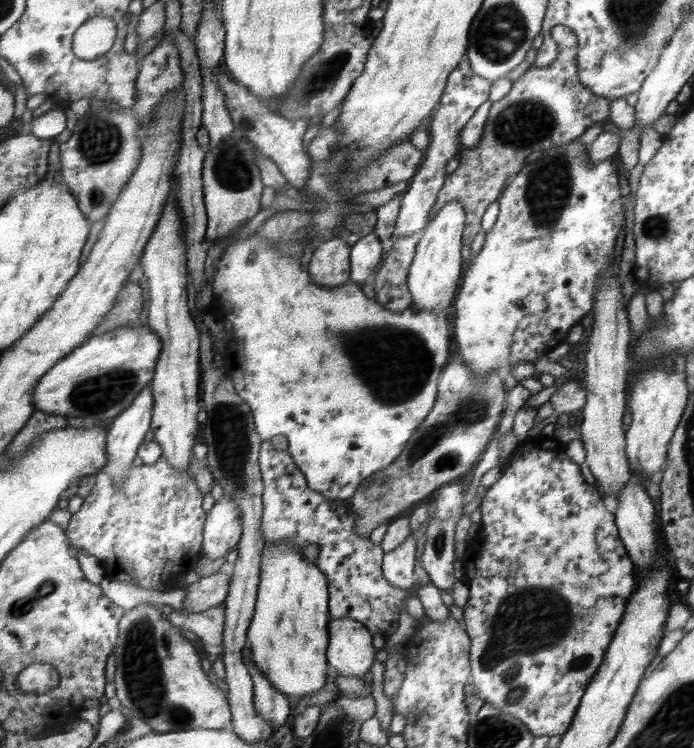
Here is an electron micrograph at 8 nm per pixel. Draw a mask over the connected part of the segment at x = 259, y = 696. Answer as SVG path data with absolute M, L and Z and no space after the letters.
M256 667L248 668L253 680L253 707L260 718L268 721L273 732L279 726L284 726L292 713L289 700L285 694L278 692L269 679Z

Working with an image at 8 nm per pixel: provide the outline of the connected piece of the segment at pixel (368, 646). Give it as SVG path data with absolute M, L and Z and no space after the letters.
M351 618L334 619L329 624L329 663L338 674L364 678L374 662L372 634L361 622Z

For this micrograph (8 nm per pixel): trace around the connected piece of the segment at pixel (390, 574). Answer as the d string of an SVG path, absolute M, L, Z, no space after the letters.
M411 535L392 552L385 553L381 571L383 577L398 588L410 588L418 578L414 574L416 558L416 539Z

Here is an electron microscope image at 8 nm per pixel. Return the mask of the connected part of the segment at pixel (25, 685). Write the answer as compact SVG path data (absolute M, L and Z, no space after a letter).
M32 664L22 671L18 682L27 697L32 693L45 695L61 683L61 672L55 664Z

